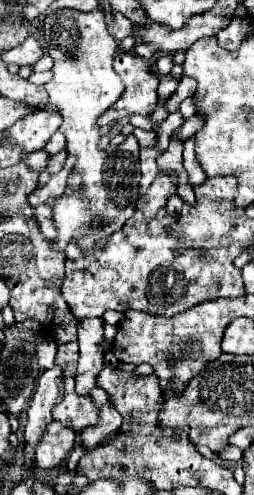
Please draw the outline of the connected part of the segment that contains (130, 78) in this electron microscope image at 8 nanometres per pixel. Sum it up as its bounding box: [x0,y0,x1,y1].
[100,53,159,127]

